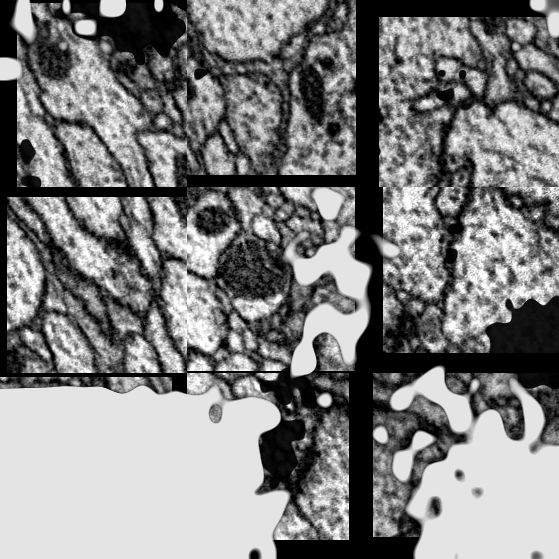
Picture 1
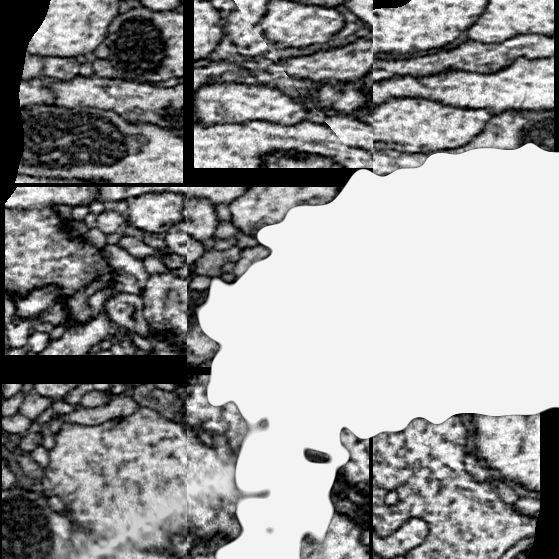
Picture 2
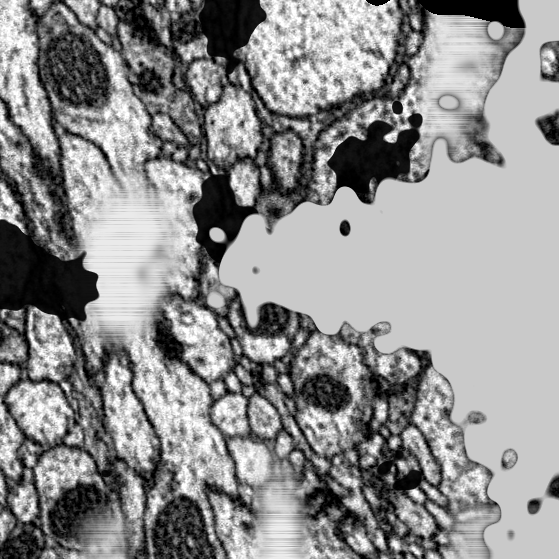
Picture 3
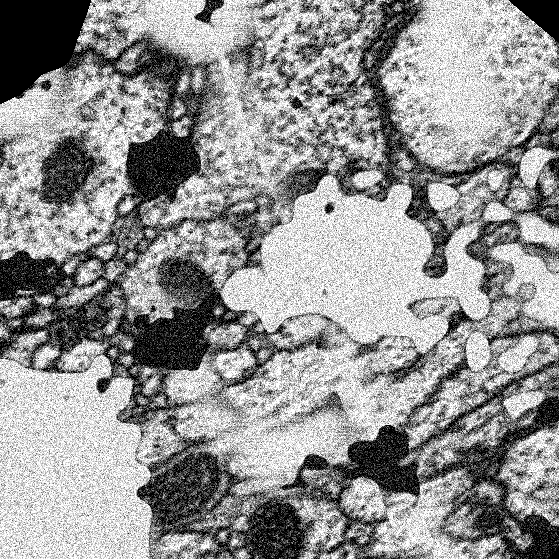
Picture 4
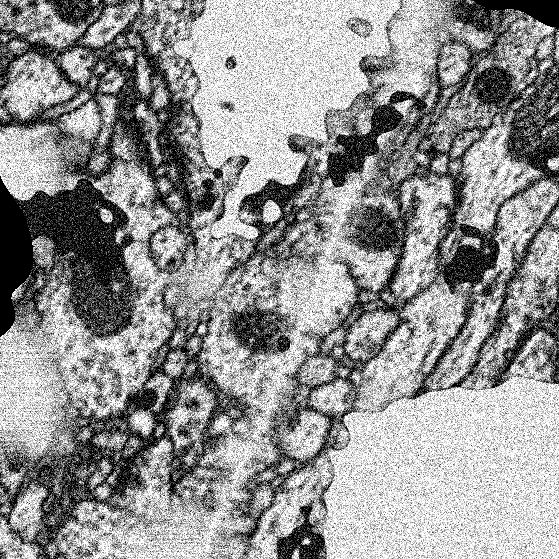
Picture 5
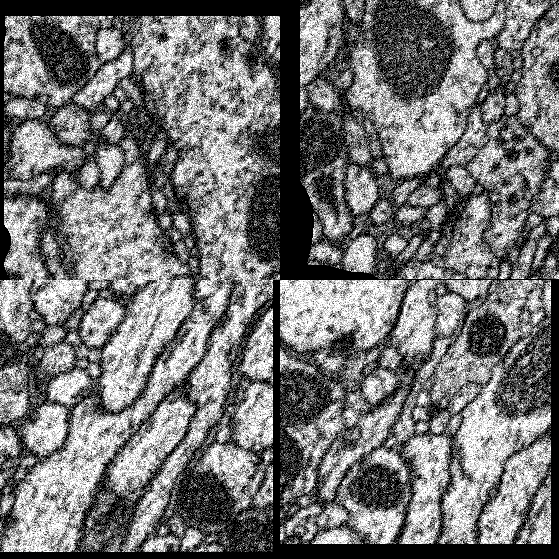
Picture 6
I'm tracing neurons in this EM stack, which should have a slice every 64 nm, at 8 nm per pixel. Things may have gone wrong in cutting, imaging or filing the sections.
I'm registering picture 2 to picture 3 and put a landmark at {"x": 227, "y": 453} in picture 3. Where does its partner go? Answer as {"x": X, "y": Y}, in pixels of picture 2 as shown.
{"x": 168, "y": 194}

